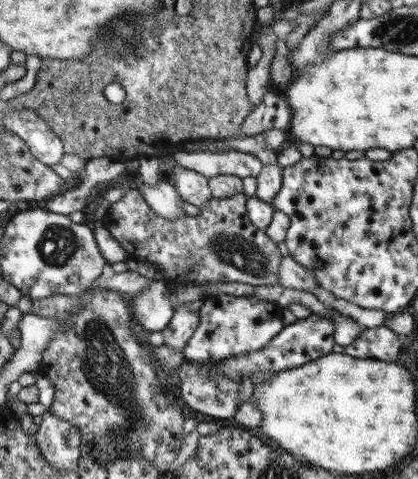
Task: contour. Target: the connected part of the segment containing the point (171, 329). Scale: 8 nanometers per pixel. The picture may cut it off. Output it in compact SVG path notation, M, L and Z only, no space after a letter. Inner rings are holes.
M188 303L176 306L173 308L168 325L161 331L163 343L172 349L182 351L186 340L192 335L198 322L198 313L192 311Z

